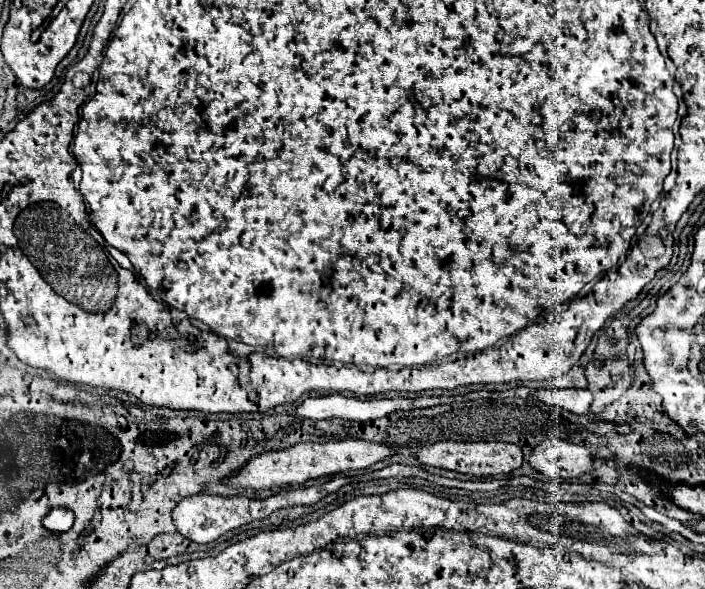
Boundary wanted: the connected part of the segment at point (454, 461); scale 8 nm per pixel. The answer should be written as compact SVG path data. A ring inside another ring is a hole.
M445 440L445 442L435 442L429 446L423 446L415 458L423 466L435 466L435 468L445 468L445 470L455 470L461 474L471 474L471 476L501 476L509 474L515 468L521 466L523 462L523 452L519 446L507 444L507 442L455 442L455 440Z

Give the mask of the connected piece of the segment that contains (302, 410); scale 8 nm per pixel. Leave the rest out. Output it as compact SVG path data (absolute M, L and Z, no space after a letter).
M317 396L305 398L293 412L297 418L345 418L345 420L375 420L387 416L395 410L409 410L413 408L413 400L409 398L353 398L353 396Z

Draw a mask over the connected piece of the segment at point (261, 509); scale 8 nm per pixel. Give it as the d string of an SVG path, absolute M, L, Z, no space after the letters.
M279 492L273 494L269 498L257 500L257 498L249 498L249 496L213 496L213 494L195 494L195 496L187 496L183 498L175 508L173 508L173 524L177 528L177 532L181 532L185 538L197 542L197 544L209 544L213 540L217 540L221 534L235 530L243 524L249 524L253 520L265 518L271 512L287 506L287 492Z

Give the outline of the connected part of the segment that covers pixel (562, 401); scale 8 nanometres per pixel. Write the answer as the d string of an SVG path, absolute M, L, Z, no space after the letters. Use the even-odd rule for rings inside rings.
M567 388L567 390L531 390L531 396L547 402L551 406L565 408L575 414L587 414L589 404L591 404L591 392L589 390L577 390L577 388Z

